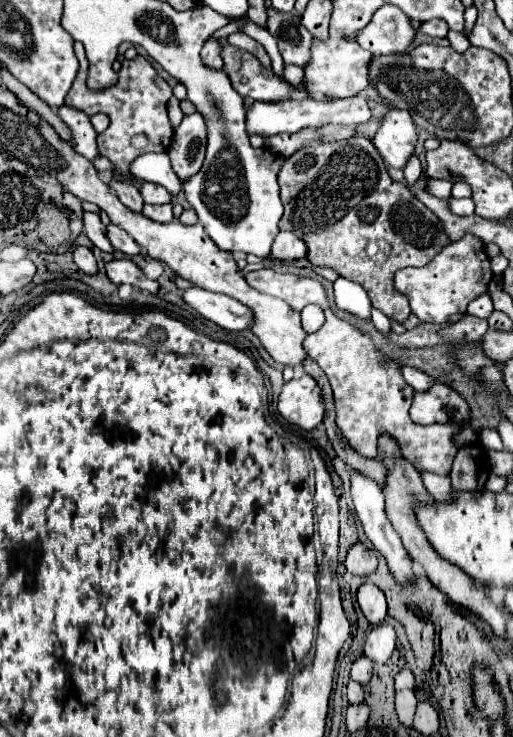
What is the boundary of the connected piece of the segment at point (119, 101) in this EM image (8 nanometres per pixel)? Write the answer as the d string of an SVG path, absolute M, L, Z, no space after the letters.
M74 42L74 50L76 50L76 56L78 56L78 60L80 60L80 72L78 72L78 76L76 76L76 80L74 80L72 88L70 88L70 92L68 92L68 96L66 96L66 104L68 104L68 106L74 106L74 108L78 108L78 110L82 110L82 112L88 112L88 116L92 116L92 114L96 114L96 112L104 112L104 114L108 114L108 116L110 116L110 128L107 128L106 131L97 136L96 142L98 150L104 158L108 158L108 160L116 166L116 170L118 170L124 178L134 180L134 178L130 176L130 172L128 172L128 166L130 166L130 162L132 162L134 158L138 158L140 154L146 154L146 152L166 152L166 150L168 150L168 144L170 144L170 140L172 140L172 126L170 126L170 120L168 120L166 104L168 104L170 96L172 96L172 88L166 84L166 80L162 80L162 78L158 76L158 72L152 68L152 64L150 64L144 56L140 56L140 54L138 54L136 58L132 58L132 60L124 60L124 62L122 62L120 78L118 78L118 82L116 82L114 86L110 86L110 88L102 88L102 90L90 90L90 88L86 86L86 54L84 54L84 46L82 46L80 42Z

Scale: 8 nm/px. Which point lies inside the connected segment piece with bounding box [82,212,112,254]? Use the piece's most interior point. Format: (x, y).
(93, 228)

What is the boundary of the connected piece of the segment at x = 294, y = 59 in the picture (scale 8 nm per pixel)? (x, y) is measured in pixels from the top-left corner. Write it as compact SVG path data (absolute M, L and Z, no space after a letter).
M266 8L266 14L268 14L266 30L272 36L276 36L278 50L280 50L284 62L304 68L308 64L308 56L310 56L312 34L300 24L298 14L294 10L276 12L274 8Z

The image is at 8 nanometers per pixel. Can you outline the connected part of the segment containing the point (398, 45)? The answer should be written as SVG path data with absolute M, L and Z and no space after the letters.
M386 4L376 11L372 22L358 34L358 44L376 56L408 52L416 36L410 18L400 8Z

